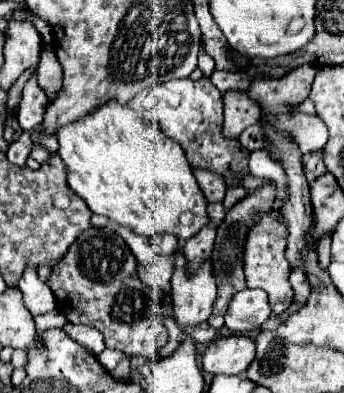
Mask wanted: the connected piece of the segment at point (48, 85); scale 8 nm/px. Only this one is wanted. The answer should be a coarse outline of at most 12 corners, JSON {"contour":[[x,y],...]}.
{"contour":[[42,53],[40,87],[60,93],[62,69],[54,53]]}

